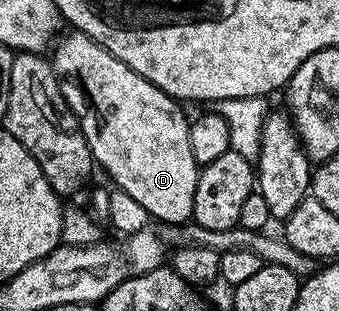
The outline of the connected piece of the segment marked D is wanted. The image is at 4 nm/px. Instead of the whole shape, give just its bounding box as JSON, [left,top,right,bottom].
[51,31,199,226]

